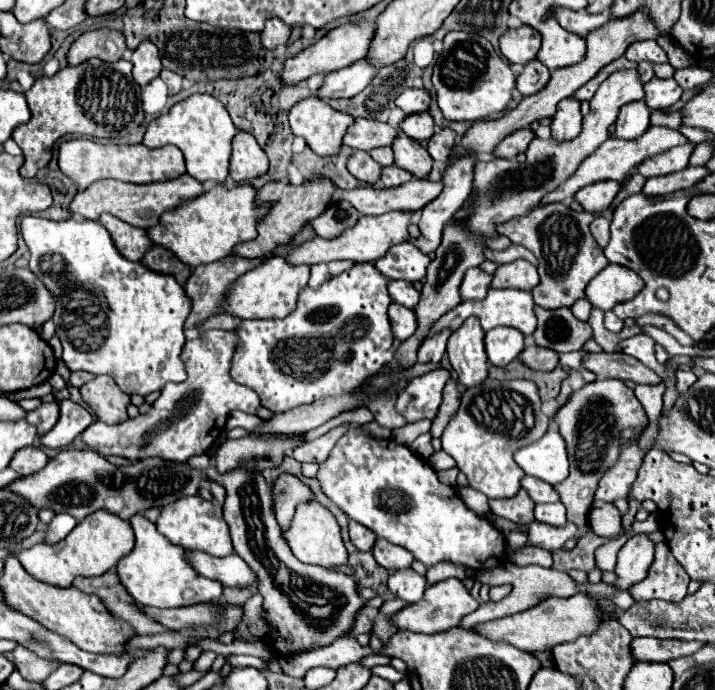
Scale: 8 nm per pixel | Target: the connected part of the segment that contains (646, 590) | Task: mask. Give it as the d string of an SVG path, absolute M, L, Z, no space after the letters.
M656 552L654 562L648 570L648 578L644 582L638 582L630 588L630 594L634 600L668 600L668 602L680 602L682 598L674 598L674 570L676 568L662 568L662 552Z

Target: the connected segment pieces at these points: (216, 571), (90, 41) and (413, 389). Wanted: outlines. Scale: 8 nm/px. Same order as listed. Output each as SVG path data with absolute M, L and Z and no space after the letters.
M184 550L186 562L194 566L194 570L210 580L218 580L222 586L234 586L234 588L244 588L256 580L256 574L236 556L224 556L216 558L198 550Z
M110 28L90 30L82 34L68 52L68 64L76 66L88 58L100 58L104 62L116 62L128 50L124 34Z
M444 368L412 378L408 386L398 394L396 410L406 418L406 422L416 422L422 418L432 420L442 402L442 388L448 378L450 372Z

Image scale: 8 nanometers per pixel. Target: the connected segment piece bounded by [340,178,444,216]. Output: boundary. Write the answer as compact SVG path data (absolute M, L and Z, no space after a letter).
M412 178L408 184L404 184L400 188L378 190L374 186L360 186L354 190L344 190L340 198L350 202L360 214L378 216L378 214L386 214L390 210L418 212L428 202L438 198L442 188L444 188L442 182Z

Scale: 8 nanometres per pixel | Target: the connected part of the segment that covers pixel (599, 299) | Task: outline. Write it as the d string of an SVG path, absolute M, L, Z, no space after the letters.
M608 264L586 288L588 302L594 308L610 310L618 302L626 302L644 288L640 276L634 270L628 270L618 264Z

